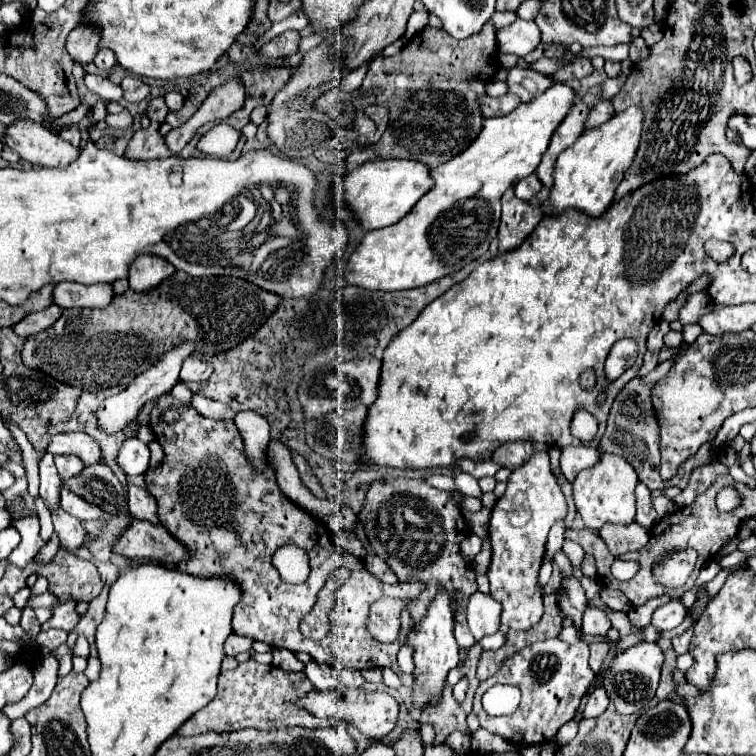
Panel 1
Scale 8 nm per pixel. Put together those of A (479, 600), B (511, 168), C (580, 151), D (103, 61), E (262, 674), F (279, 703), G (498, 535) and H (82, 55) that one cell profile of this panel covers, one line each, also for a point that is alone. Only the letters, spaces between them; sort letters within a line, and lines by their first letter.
A
B
C
D
E F
G
H

